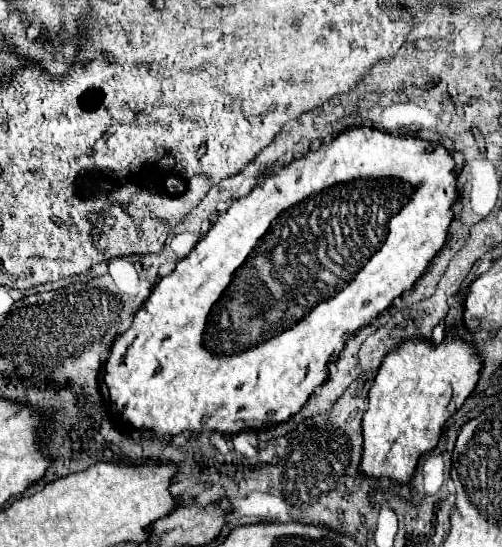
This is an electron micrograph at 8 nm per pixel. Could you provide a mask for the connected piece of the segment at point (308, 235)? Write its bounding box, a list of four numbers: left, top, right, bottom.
[103,127,457,437]

